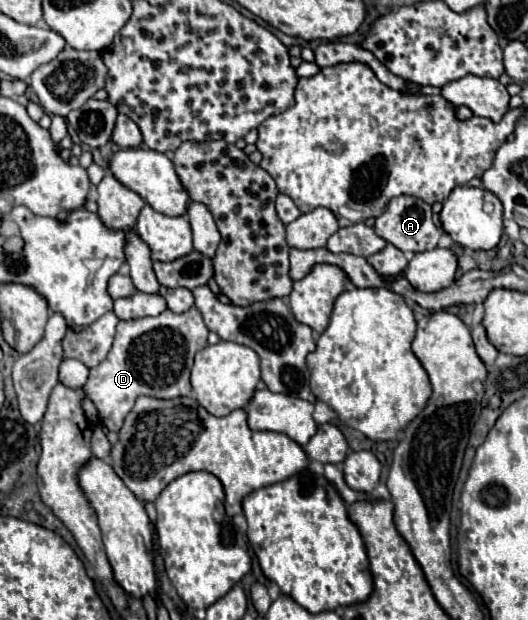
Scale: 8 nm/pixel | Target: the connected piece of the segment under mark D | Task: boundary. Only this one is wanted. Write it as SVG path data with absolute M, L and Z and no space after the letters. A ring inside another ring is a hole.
M190 308L184 314L164 310L154 318L122 320L116 328L114 344L104 362L90 370L84 392L94 402L102 424L118 432L126 414L132 410L134 400L142 394L154 398L192 396L190 368L194 354L208 344L208 330L202 314Z

